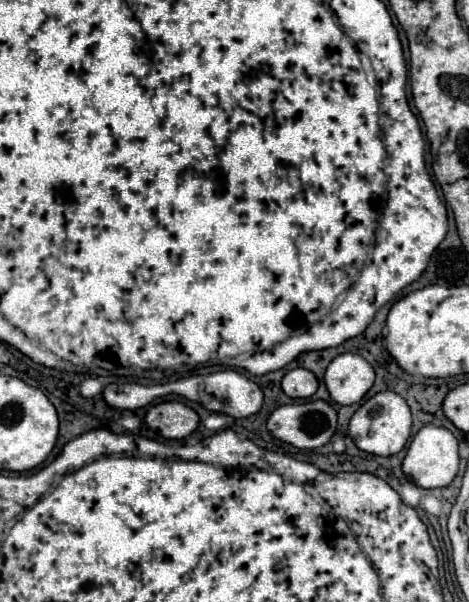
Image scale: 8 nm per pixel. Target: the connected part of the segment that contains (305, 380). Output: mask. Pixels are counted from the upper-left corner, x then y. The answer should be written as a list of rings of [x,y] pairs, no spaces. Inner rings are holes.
[[[294,368],[284,374],[282,390],[290,398],[310,398],[318,388],[316,376],[306,368]]]

